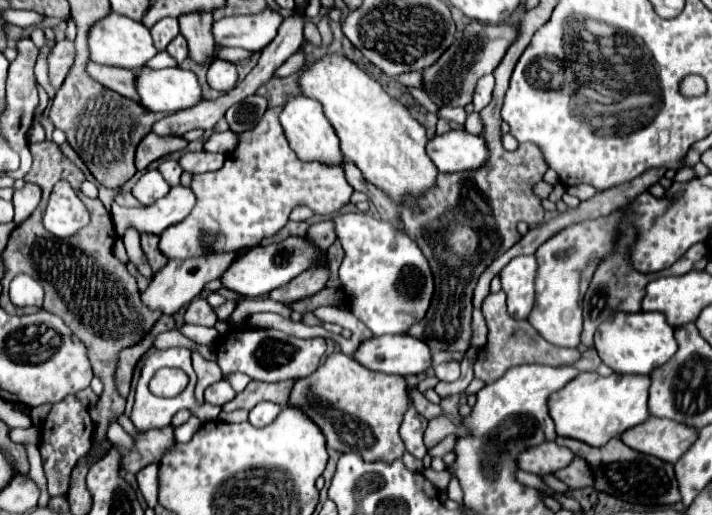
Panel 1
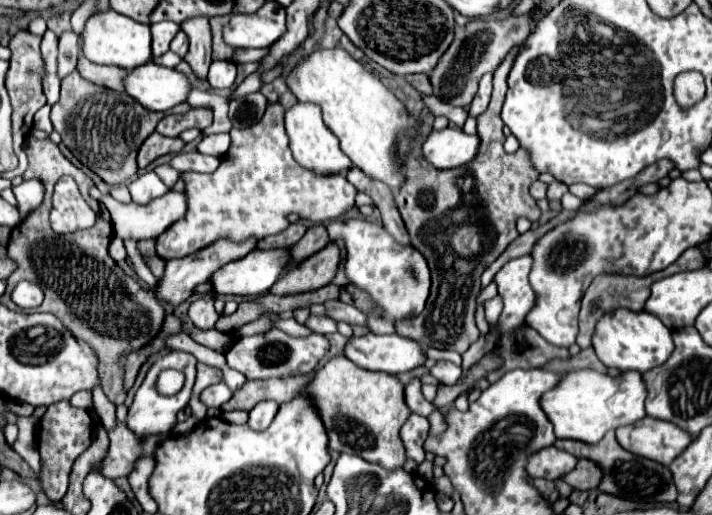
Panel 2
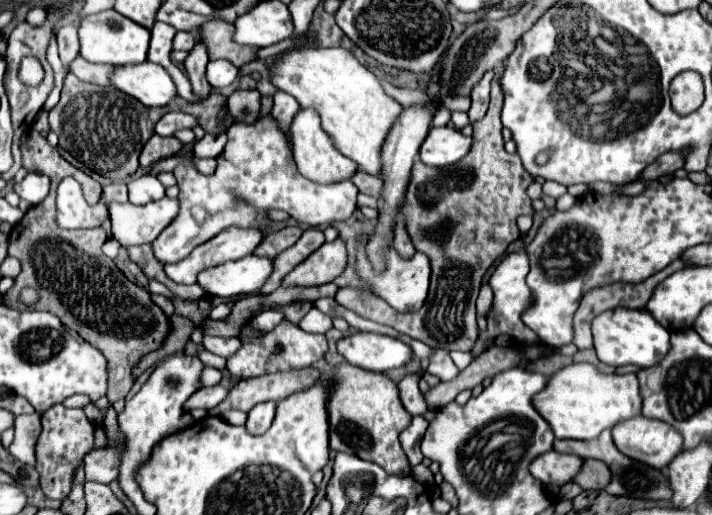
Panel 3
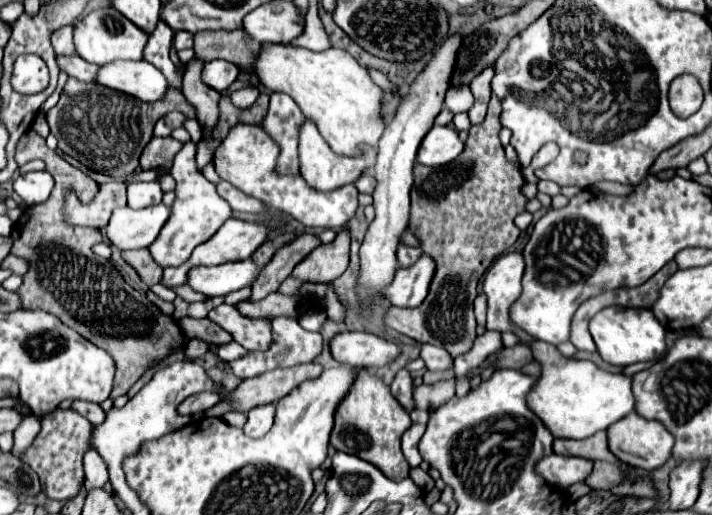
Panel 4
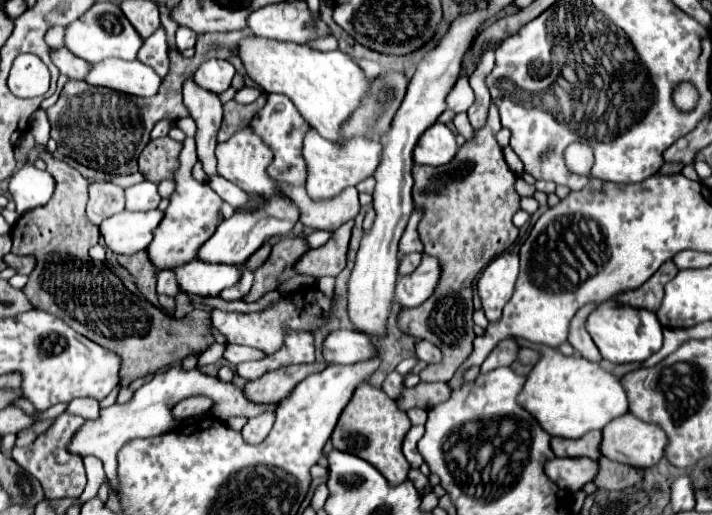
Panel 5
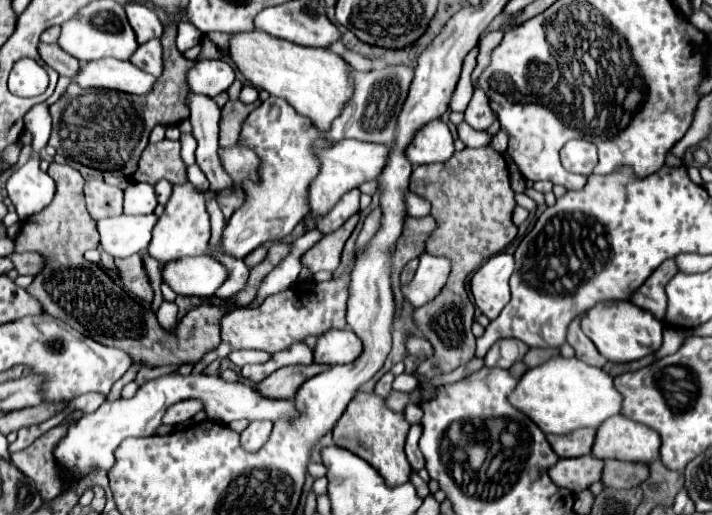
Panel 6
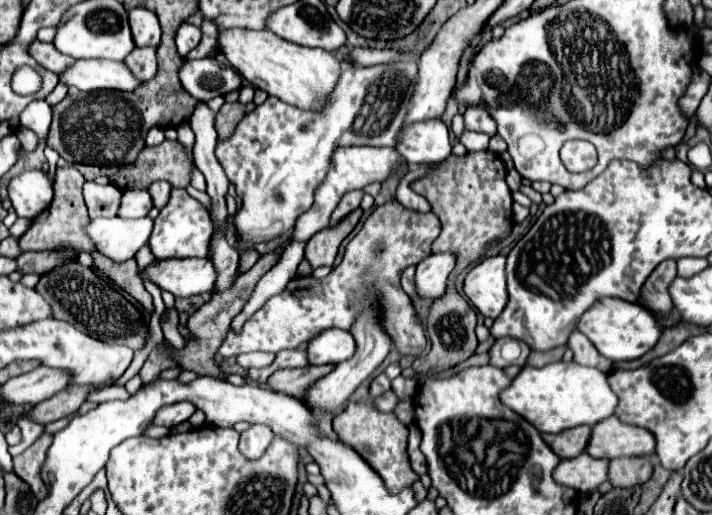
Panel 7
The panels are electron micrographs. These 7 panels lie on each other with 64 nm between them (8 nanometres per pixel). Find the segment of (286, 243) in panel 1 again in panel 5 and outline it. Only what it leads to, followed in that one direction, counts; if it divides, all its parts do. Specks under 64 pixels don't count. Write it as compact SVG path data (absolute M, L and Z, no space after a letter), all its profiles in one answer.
M190 260L174 268L180 292L196 296L218 296L224 288L232 286L240 278L240 270L230 264L208 264L202 260Z

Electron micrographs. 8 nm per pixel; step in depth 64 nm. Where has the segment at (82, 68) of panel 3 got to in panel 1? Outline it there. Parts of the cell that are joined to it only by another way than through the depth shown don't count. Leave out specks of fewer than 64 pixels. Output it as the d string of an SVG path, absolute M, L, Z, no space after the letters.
M88 62L86 72L88 72L88 76L96 78L96 82L100 82L102 86L118 92L120 96L126 96L126 98L138 102L138 94L136 94L136 88L134 88L136 74L132 70L114 68L114 66L100 66L100 64Z

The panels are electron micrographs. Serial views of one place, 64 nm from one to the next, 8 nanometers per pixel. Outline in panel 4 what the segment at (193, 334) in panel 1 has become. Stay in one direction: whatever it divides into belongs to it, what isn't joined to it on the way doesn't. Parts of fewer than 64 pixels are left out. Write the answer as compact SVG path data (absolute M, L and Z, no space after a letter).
M228 342L228 344L220 346L218 358L222 358L224 362L232 362L232 360L238 360L240 356L244 356L244 352L250 352L250 350L246 350L246 348L240 346L238 342Z

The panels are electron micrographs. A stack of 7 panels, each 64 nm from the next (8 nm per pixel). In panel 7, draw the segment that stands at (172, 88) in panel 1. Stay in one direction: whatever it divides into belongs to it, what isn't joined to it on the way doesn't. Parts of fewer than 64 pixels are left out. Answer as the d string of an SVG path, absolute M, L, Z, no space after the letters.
M76 60L58 74L60 82L82 92L92 90L136 90L142 82L132 72L114 60Z

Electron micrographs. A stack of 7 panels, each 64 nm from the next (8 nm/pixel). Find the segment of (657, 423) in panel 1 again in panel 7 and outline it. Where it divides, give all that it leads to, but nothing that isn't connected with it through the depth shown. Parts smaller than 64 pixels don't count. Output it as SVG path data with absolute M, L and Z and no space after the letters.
M610 416L592 428L592 440L586 454L592 458L620 458L620 456L644 456L654 454L654 436L638 426L620 422Z

